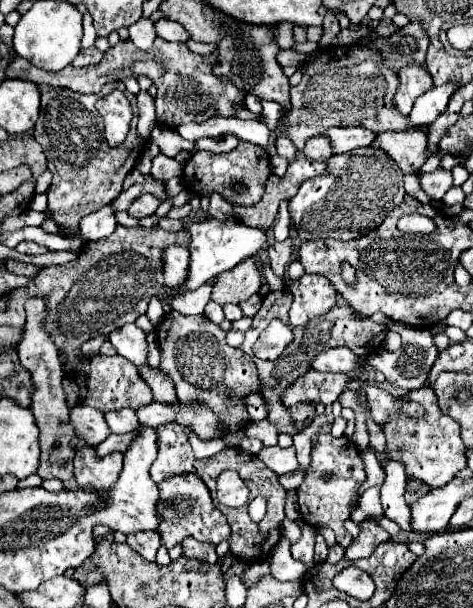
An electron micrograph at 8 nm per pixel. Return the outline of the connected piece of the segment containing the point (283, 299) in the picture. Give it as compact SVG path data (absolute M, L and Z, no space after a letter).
M287 289L273 291L273 293L269 293L269 295L263 299L263 305L261 305L259 313L253 317L253 323L251 323L249 331L245 333L245 341L241 343L241 349L243 349L247 355L253 355L251 347L253 347L253 343L259 339L261 331L265 329L265 325L267 325L271 319L281 319L283 323L289 321L289 319L287 319L287 313L289 313L291 301L293 301L293 295L291 295Z

